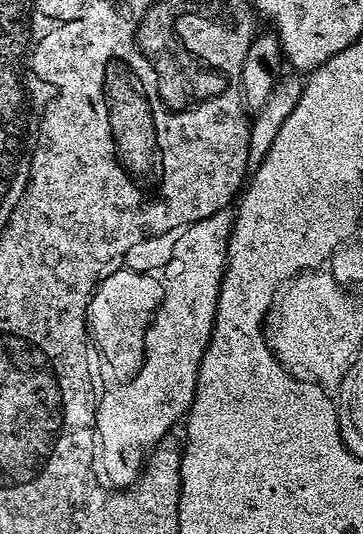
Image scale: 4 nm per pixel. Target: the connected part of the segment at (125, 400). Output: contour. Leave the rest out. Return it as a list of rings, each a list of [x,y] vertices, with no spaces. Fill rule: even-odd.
[[[233,208],[216,211],[216,215],[208,215],[208,219],[200,219],[196,223],[185,226],[177,234],[177,241],[169,257],[176,257],[176,263],[172,267],[172,287],[170,287],[170,299],[168,299],[168,309],[164,311],[164,349],[156,347],[156,343],[162,341],[148,341],[150,357],[148,357],[148,367],[144,369],[142,377],[134,381],[134,385],[120,397],[110,397],[108,405],[97,407],[94,421],[96,429],[106,433],[106,447],[104,453],[106,462],[102,469],[110,476],[110,481],[114,487],[131,486],[139,477],[144,468],[144,462],[148,454],[163,440],[162,437],[174,424],[181,422],[189,414],[190,404],[196,395],[196,383],[198,382],[198,372],[200,363],[204,359],[204,351],[210,342],[210,336],[214,330],[214,320],[216,319],[216,303],[220,295],[220,283],[226,270],[226,252],[228,243],[232,235],[234,226]]]

